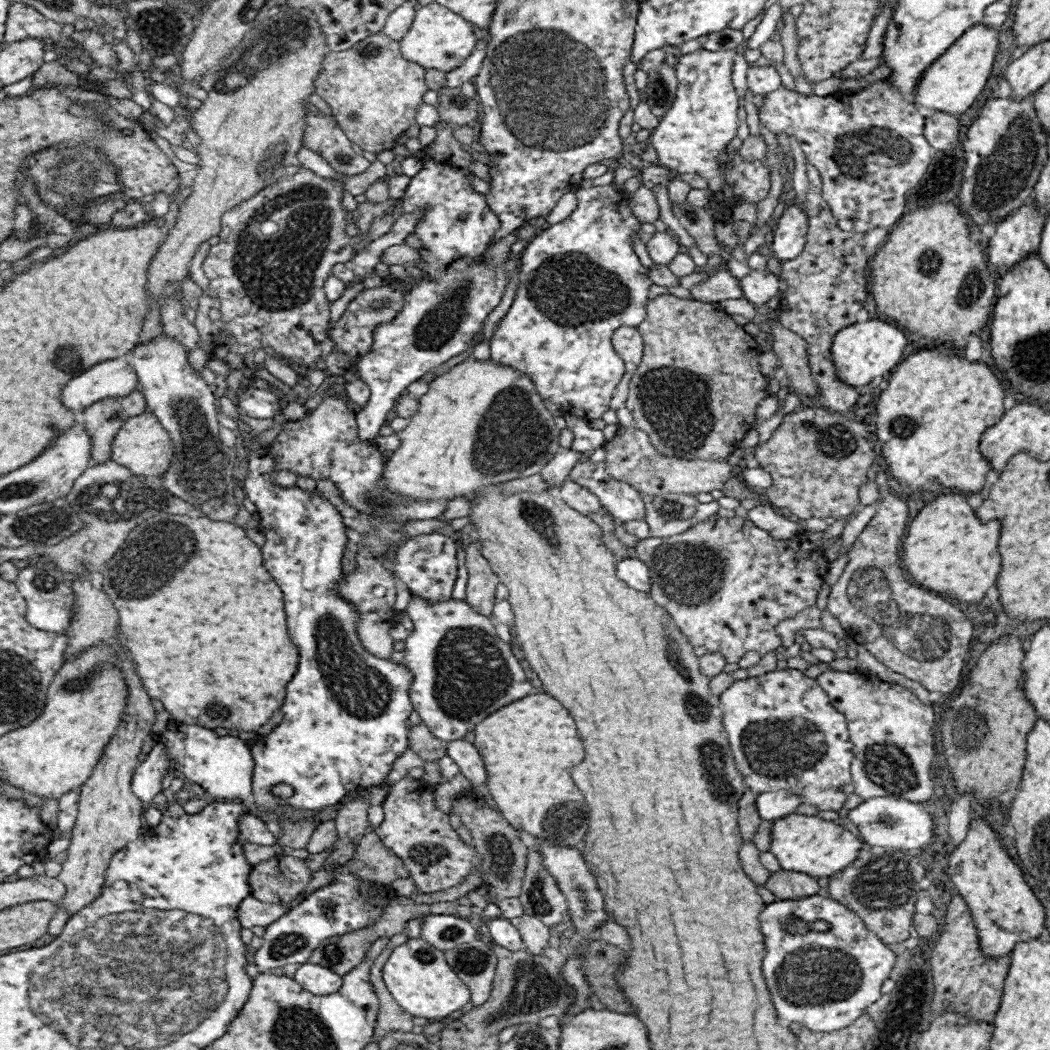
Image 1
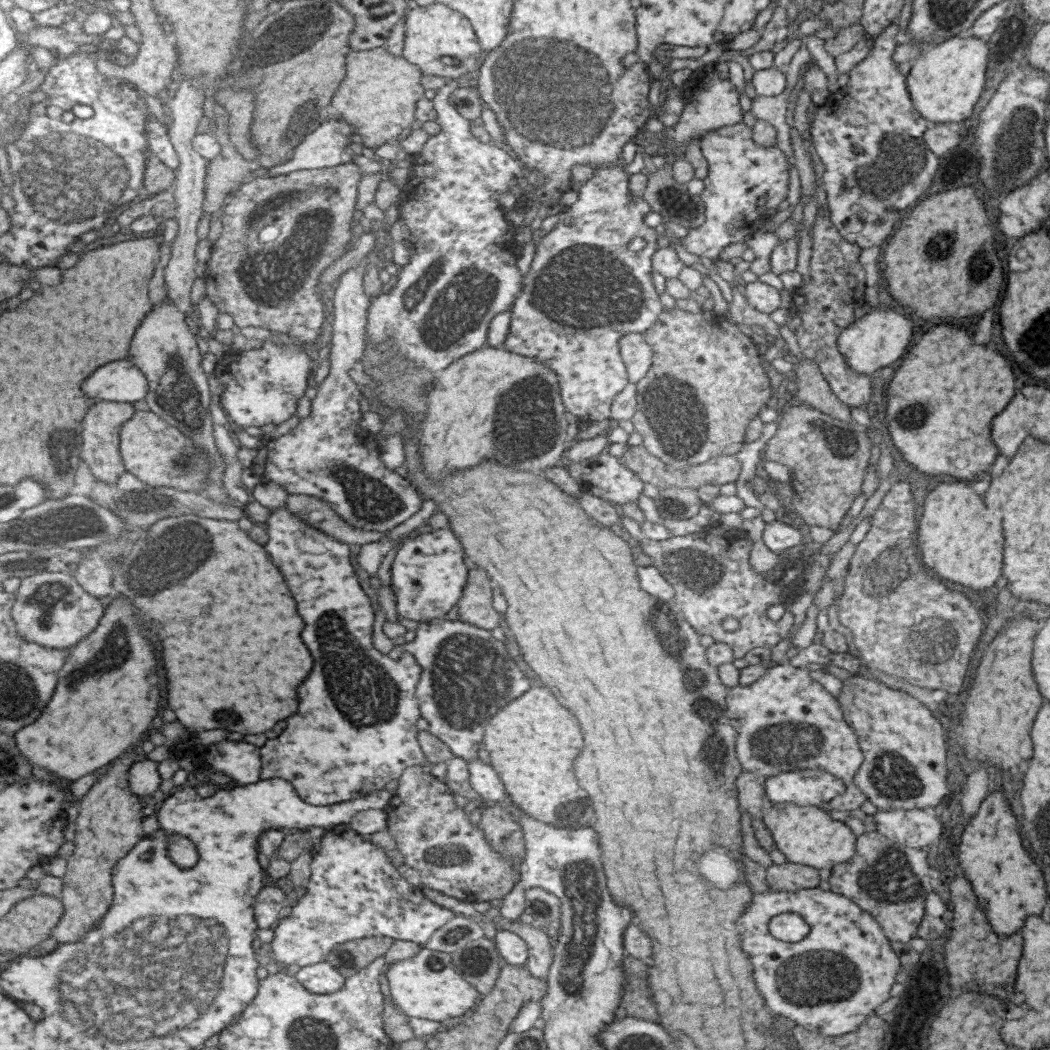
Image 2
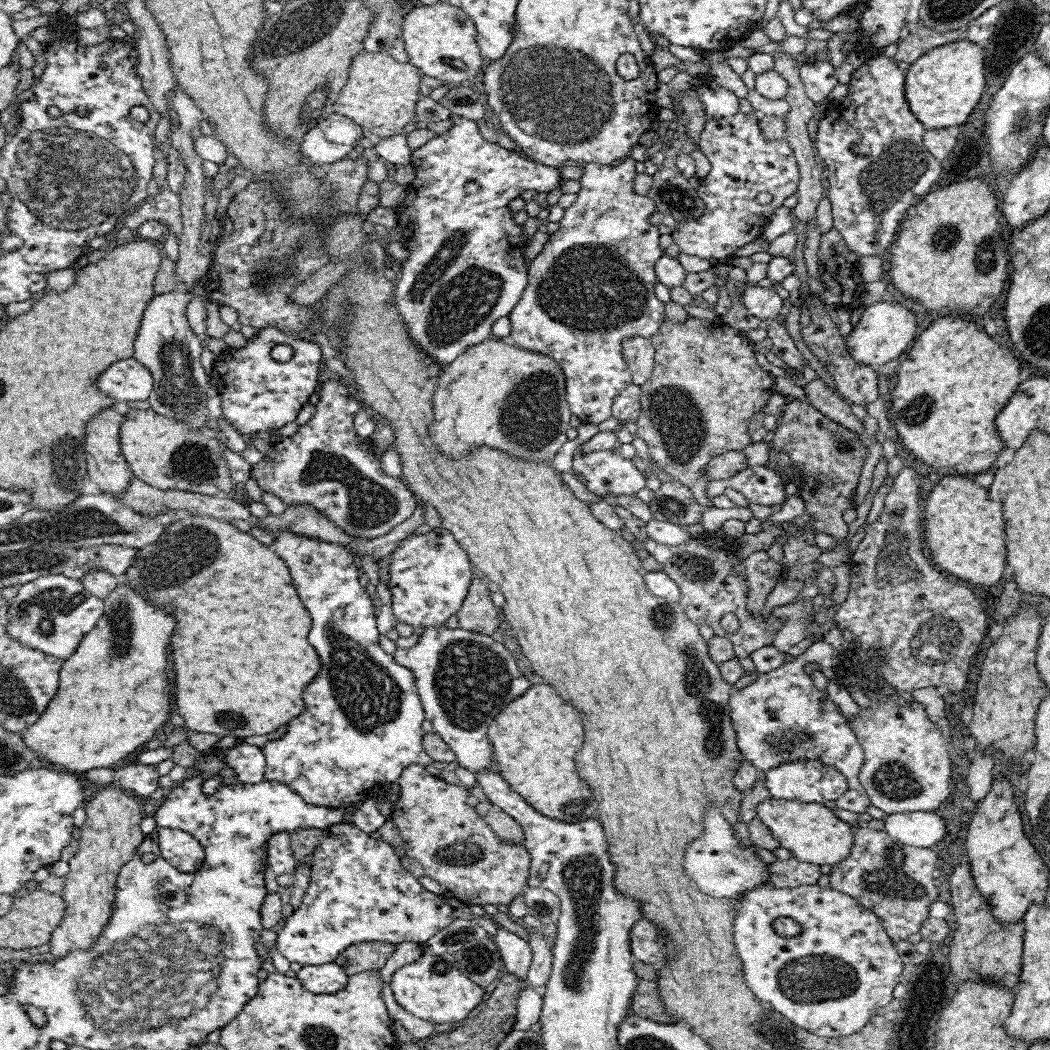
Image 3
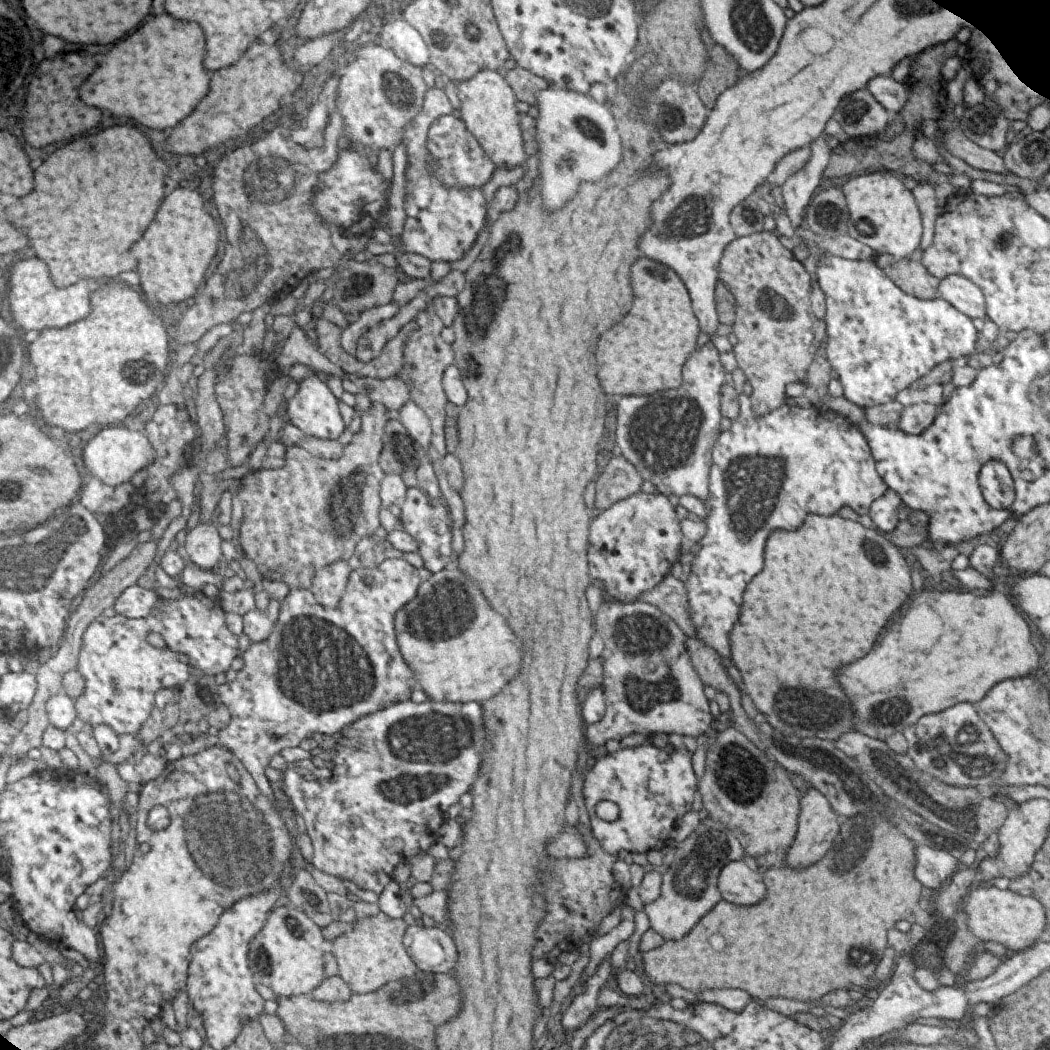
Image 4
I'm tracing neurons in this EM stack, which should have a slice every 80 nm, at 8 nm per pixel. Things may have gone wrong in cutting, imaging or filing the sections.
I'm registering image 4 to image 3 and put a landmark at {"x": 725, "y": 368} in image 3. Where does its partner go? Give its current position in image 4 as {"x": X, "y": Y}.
{"x": 271, "y": 523}

